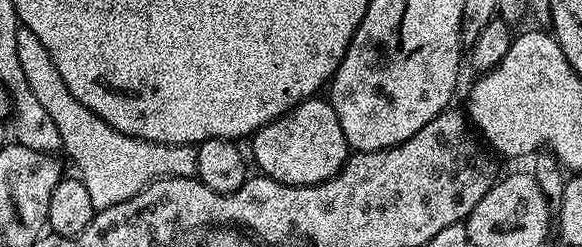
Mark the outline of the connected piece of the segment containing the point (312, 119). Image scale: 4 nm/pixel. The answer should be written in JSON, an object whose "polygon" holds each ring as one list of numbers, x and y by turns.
{"polygon":[[313,96,251,135,250,158,261,175,291,186,313,186,330,180,350,157,350,147,331,101]]}

